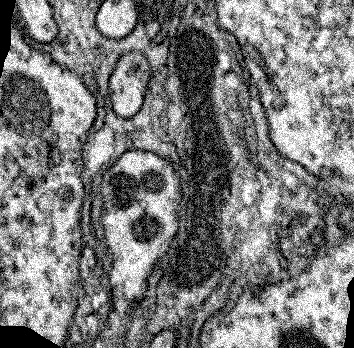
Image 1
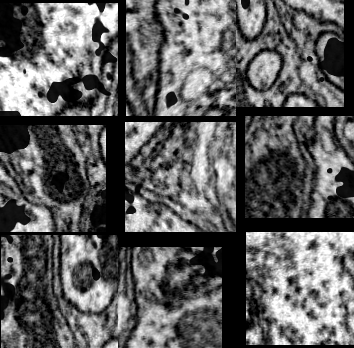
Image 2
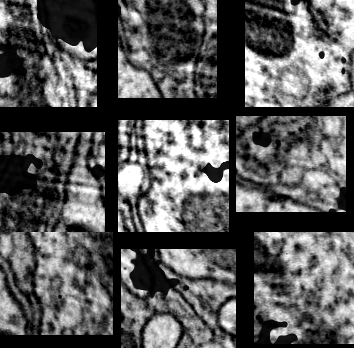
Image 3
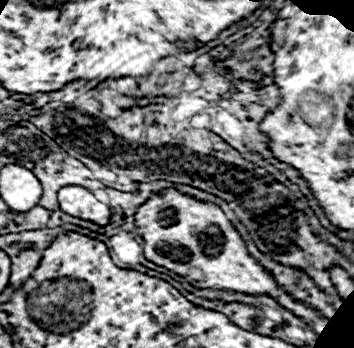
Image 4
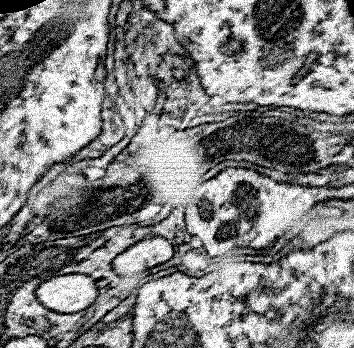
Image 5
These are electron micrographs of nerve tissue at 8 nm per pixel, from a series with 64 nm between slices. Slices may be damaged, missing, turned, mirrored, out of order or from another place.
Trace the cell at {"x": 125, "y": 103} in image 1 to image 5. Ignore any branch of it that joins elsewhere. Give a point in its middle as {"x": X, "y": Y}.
{"x": 141, "y": 257}

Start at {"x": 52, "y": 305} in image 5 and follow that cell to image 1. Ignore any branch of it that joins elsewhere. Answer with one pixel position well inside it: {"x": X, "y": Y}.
{"x": 116, "y": 15}

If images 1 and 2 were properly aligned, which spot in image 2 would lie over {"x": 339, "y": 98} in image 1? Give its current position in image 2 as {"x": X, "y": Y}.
{"x": 286, "y": 276}

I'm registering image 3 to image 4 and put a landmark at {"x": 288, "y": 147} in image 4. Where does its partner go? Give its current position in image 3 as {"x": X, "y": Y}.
{"x": 340, "y": 88}

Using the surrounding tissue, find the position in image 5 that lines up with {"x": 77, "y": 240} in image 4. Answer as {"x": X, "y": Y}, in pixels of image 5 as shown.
{"x": 155, "y": 283}

